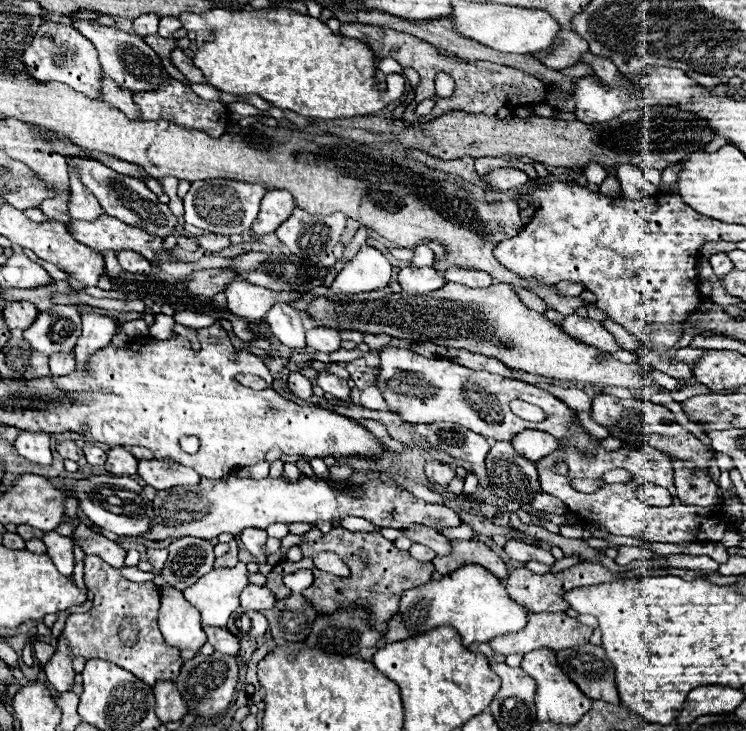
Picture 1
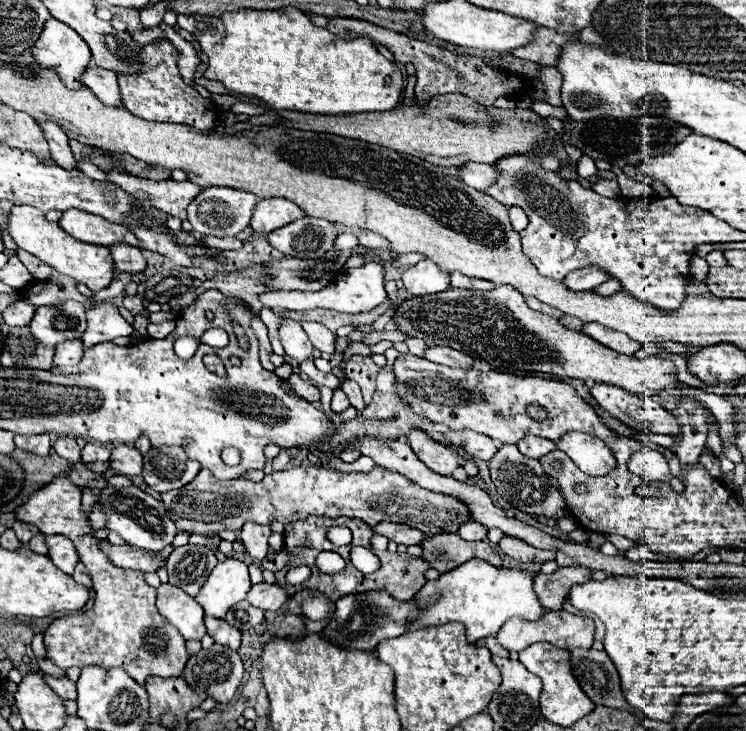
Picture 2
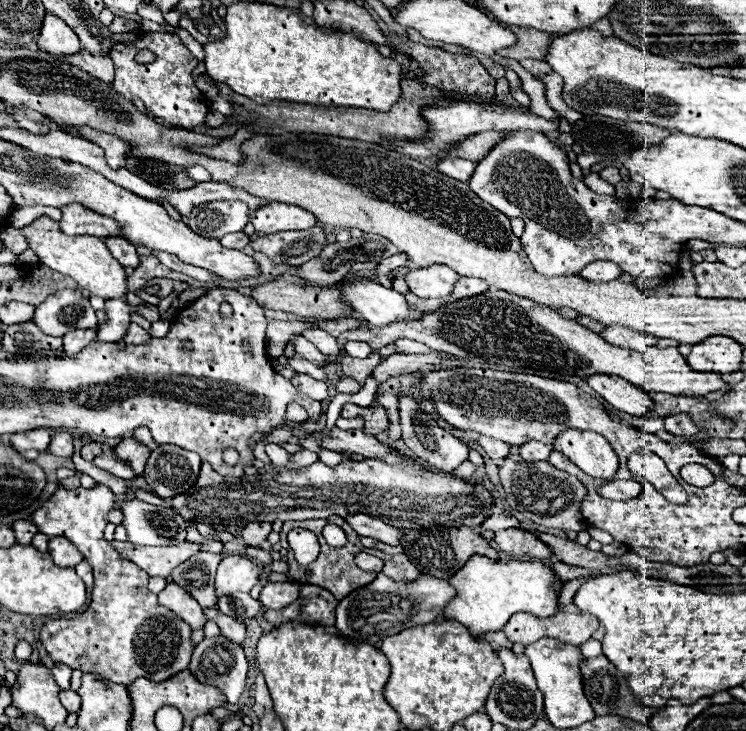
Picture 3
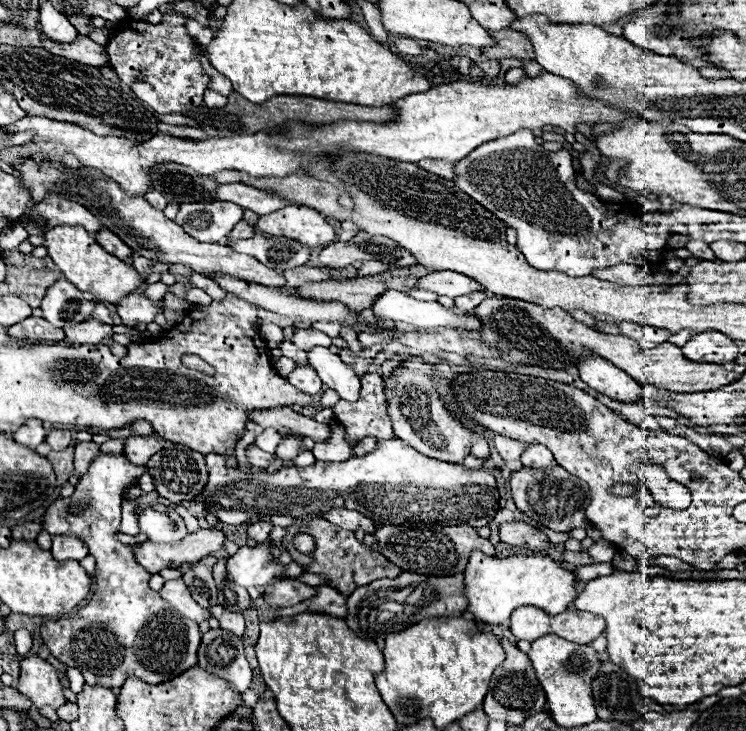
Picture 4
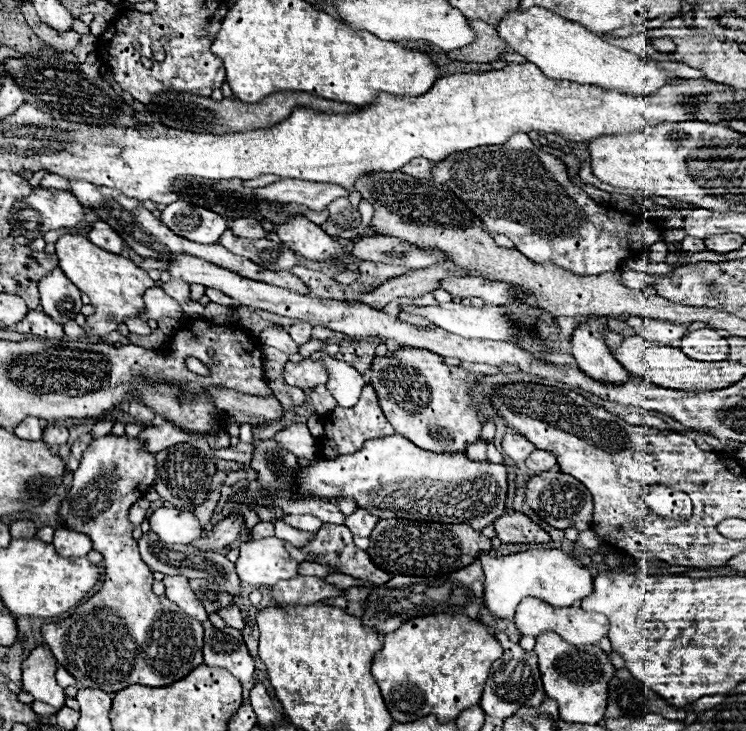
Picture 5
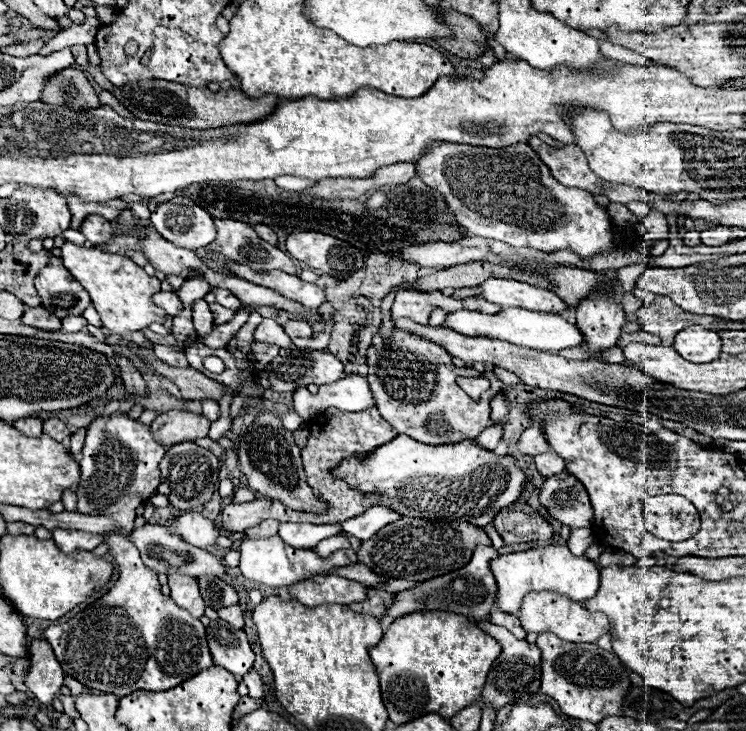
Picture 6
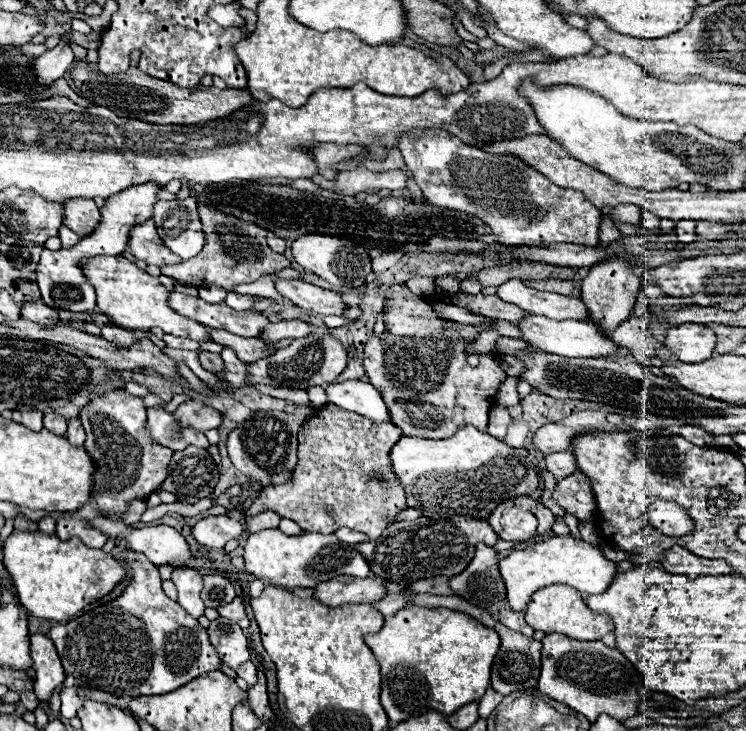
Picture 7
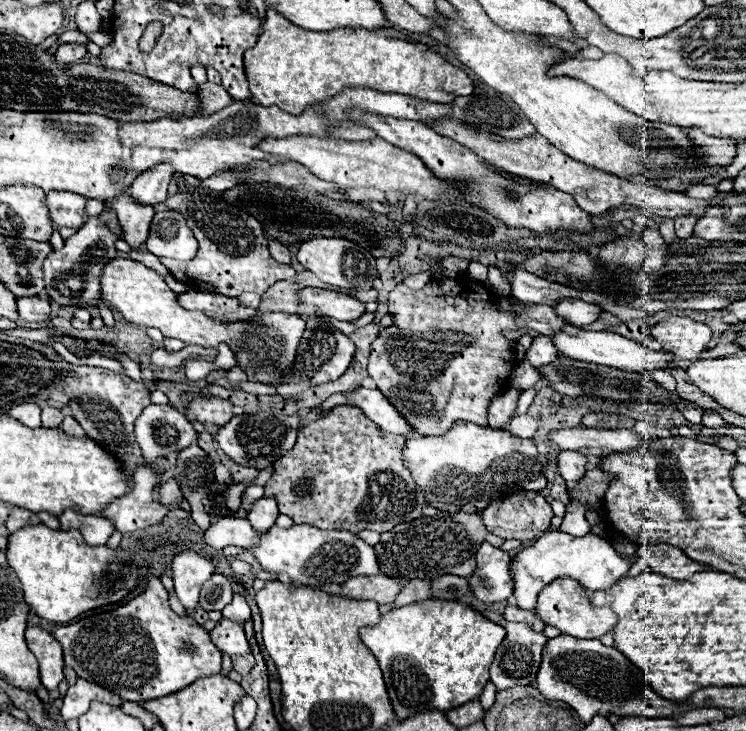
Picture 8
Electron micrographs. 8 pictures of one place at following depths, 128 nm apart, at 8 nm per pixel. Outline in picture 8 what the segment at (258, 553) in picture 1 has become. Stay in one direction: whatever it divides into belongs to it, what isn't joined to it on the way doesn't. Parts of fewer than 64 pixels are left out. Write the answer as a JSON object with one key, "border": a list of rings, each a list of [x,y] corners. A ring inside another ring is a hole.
{"border":[[[262,496],[260,500],[256,500],[252,504],[252,508],[248,510],[248,520],[254,528],[258,530],[268,530],[274,526],[276,518],[278,518],[278,506],[276,506],[276,498],[274,496]]]}

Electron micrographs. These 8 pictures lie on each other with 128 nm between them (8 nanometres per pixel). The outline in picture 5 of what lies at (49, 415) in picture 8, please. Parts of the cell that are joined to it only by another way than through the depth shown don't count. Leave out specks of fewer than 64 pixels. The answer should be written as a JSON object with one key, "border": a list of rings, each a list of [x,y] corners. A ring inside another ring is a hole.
{"border":[[[50,424],[44,428],[44,438],[46,444],[50,446],[62,446],[68,442],[68,428],[62,424]]]}

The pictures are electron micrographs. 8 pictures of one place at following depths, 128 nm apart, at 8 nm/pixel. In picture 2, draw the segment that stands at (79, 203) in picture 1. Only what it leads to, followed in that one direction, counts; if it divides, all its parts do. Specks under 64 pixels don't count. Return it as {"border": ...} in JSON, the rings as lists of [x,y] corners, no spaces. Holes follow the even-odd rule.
{"border":[[[52,120],[38,122],[38,126],[40,126],[42,132],[44,132],[44,138],[46,138],[48,146],[50,146],[50,154],[52,154],[52,158],[54,158],[64,170],[80,172],[80,170],[76,170],[76,166],[74,166],[76,160],[74,160],[74,156],[72,156],[72,152],[70,152],[68,138],[66,138],[66,134],[62,132],[62,128],[58,128]]]}

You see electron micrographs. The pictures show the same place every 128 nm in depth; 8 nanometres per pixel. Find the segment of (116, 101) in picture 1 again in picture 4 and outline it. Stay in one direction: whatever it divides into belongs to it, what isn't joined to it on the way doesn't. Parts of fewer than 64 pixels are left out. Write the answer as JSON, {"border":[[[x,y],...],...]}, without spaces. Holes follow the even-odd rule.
{"border":[[[40,32],[40,40],[42,40],[42,48],[46,48],[48,52],[52,52],[56,56],[70,58],[70,60],[76,60],[76,62],[86,62],[86,64],[96,66],[96,68],[102,68],[102,66],[108,64],[104,46],[96,44],[88,36],[78,34],[74,42],[54,42]]]}

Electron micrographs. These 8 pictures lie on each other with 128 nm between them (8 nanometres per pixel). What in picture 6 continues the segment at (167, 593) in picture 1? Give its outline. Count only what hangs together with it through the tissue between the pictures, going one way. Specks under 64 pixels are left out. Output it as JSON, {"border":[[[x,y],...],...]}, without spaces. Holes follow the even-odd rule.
{"border":[[[172,572],[168,576],[168,586],[170,586],[170,596],[172,600],[188,610],[194,618],[200,618],[204,616],[204,602],[200,598],[200,592],[198,592],[198,580],[196,578],[190,578],[186,574],[178,574],[178,572]]]}

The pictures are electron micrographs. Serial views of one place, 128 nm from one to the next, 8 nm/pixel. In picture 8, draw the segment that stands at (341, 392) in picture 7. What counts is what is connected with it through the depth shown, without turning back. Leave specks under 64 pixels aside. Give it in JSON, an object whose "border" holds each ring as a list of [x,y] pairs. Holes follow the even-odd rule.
{"border":[[[358,388],[354,392],[348,392],[348,398],[354,402],[356,408],[364,410],[364,414],[382,430],[406,438],[414,436],[414,428],[402,418],[402,414],[398,414],[398,410],[384,398],[380,390]]]}

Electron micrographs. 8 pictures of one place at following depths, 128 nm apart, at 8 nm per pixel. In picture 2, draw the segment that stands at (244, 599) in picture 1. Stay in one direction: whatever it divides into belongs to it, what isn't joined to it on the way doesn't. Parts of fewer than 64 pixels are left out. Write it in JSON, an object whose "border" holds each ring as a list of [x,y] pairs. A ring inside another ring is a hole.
{"border":[[[262,582],[262,584],[254,584],[250,588],[246,600],[252,606],[258,606],[262,610],[278,610],[288,602],[288,598],[290,598],[290,594],[284,588],[280,588],[278,584]]]}

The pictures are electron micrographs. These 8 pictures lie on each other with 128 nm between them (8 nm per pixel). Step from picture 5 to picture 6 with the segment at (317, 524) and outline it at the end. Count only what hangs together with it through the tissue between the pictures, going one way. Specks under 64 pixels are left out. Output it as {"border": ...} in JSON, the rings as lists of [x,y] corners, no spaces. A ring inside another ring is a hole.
{"border":[[[372,506],[362,516],[350,518],[350,520],[342,522],[340,526],[344,528],[344,532],[348,532],[360,540],[366,540],[366,538],[374,536],[374,532],[378,532],[382,526],[396,522],[398,518],[404,518],[404,516],[400,516],[396,510],[390,510],[384,506]]]}

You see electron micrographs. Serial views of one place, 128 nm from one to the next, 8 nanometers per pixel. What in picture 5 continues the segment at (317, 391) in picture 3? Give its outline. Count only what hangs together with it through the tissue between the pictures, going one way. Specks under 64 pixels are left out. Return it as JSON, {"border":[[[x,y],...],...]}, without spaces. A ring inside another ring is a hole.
{"border":[[[302,360],[302,362],[286,362],[284,364],[284,380],[290,386],[310,390],[318,384],[328,382],[328,372],[320,360]]]}

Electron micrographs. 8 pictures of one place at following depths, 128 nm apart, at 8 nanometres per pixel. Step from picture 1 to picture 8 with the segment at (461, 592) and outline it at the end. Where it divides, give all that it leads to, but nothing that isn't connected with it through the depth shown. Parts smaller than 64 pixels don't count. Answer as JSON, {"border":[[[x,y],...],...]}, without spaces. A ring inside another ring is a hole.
{"border":[[[560,530],[546,532],[532,546],[524,548],[512,562],[516,604],[524,610],[534,610],[536,598],[542,592],[542,588],[562,576],[572,576],[578,582],[584,582],[584,588],[590,592],[610,588],[614,582],[618,582],[622,576],[628,574],[628,570],[632,568],[632,564],[636,564],[636,560],[638,556],[622,556],[610,540],[600,538],[592,532],[582,538],[570,536]]]}

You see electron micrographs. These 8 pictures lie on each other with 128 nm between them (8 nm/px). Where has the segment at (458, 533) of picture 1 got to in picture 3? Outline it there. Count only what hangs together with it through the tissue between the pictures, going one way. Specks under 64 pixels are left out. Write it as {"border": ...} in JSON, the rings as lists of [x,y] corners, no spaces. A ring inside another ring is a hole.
{"border":[[[492,514],[490,518],[486,518],[476,530],[478,532],[482,532],[482,530],[492,530],[492,532],[496,532],[496,530],[504,530],[504,528],[508,528],[508,526],[518,526],[520,522],[514,518],[514,516],[510,516],[510,518],[506,518],[506,516],[496,516],[496,514]]]}

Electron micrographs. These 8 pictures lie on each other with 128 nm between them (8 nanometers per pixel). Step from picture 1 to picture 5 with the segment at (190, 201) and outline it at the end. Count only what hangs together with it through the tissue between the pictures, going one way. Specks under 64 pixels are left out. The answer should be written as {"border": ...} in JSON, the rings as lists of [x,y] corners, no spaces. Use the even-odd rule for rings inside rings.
{"border":[[[176,200],[162,210],[160,222],[186,240],[198,244],[216,244],[222,232],[228,228],[230,220],[218,218],[218,214],[202,210],[200,206]]]}

